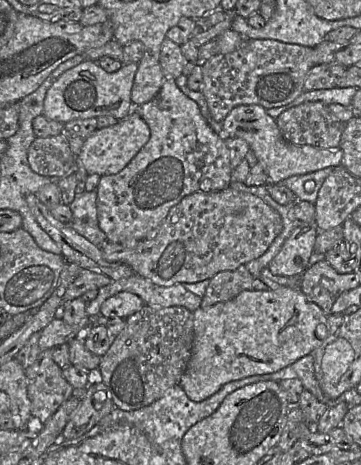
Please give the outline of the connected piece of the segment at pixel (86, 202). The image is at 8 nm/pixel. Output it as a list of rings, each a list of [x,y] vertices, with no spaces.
[[[84,191],[77,194],[69,205],[73,214],[73,220],[67,223],[81,236],[88,239],[94,245],[102,246],[107,240],[106,234],[100,229],[97,214],[97,191]]]

